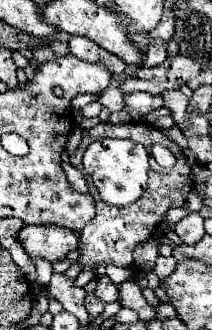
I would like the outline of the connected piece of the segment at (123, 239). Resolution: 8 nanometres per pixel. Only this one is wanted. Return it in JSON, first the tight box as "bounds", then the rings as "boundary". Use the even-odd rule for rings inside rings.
{"bounds":[79,125,193,269],"boundary":[[[103,125],[103,129],[105,129],[103,137],[105,135],[119,137],[121,131],[131,131],[133,139],[159,143],[159,145],[155,144],[151,148],[147,189],[145,189],[145,193],[141,195],[139,201],[124,207],[110,206],[100,199],[98,191],[94,186],[89,189],[89,193],[96,200],[96,215],[95,219],[79,233],[79,243],[81,243],[79,245],[79,263],[83,263],[85,269],[91,269],[91,267],[95,267],[99,263],[119,265],[119,267],[133,265],[133,249],[135,249],[135,245],[147,241],[153,235],[155,227],[163,221],[165,213],[171,207],[183,207],[183,203],[187,201],[187,195],[193,191],[191,167],[187,165],[187,159],[181,153],[181,149],[171,139],[167,139],[165,133],[161,133],[161,131],[157,131],[157,129],[149,127],[149,125],[141,127],[141,131],[139,131],[137,125]],[[166,147],[169,147],[171,151]],[[176,157],[177,161],[179,161],[177,165],[175,165]],[[171,167],[173,169],[169,171],[167,168]]]}

